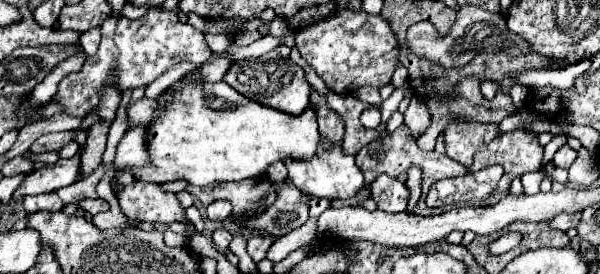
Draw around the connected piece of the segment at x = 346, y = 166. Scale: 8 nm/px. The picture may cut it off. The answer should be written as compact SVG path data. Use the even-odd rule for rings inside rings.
M320 136L320 144L318 144L316 154L312 158L308 158L308 160L284 160L284 164L288 168L288 178L292 180L292 184L300 192L316 196L316 198L348 200L348 198L356 196L356 192L364 184L364 176L362 176L360 168L356 166L354 156L344 154L342 142L330 144L328 148L324 148L324 136Z

